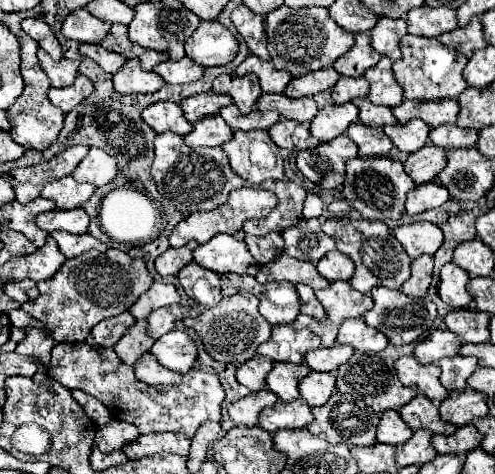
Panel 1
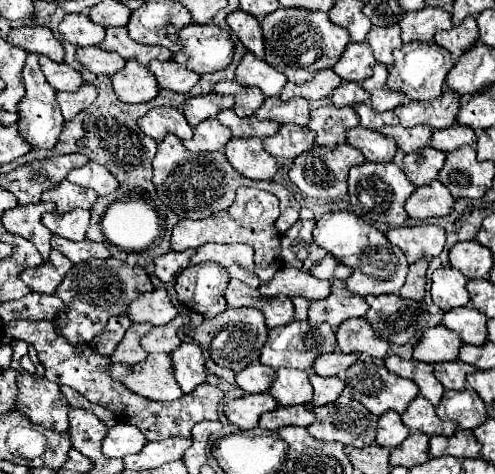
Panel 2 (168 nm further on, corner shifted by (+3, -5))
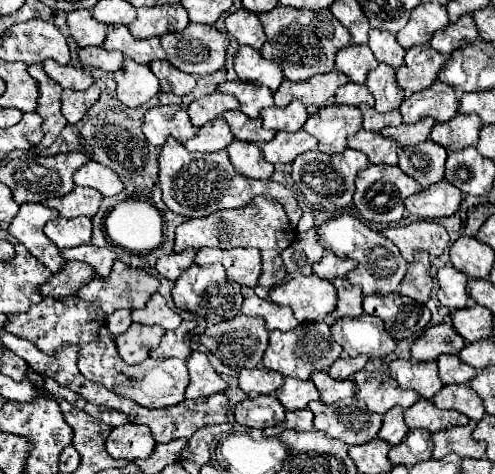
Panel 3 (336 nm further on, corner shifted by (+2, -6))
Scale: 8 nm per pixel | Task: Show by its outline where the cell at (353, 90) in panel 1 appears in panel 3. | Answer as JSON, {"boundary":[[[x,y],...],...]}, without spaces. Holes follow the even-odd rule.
{"boundary":[[[347,82],[345,86],[337,88],[335,102],[337,104],[347,104],[347,106],[361,106],[361,104],[373,106],[373,96],[371,96],[371,92],[367,90],[365,84]]]}

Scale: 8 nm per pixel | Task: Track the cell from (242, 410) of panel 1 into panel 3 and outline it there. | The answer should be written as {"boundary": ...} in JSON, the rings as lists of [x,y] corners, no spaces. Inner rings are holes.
{"boundary":[[[273,394],[265,396],[255,396],[239,402],[235,406],[235,420],[241,426],[247,428],[265,428],[265,426],[275,426],[283,420],[285,408]]]}

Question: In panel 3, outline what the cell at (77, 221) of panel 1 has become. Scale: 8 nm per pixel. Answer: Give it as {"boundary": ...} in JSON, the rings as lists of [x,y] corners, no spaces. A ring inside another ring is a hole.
{"boundary":[[[51,218],[45,224],[47,238],[59,248],[71,248],[91,242],[91,218]]]}

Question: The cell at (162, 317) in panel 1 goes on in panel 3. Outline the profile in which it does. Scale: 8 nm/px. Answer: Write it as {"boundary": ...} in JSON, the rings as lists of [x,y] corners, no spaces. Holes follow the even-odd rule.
{"boundary":[[[183,322],[177,330],[167,330],[161,344],[149,352],[153,358],[187,358],[191,348],[187,348],[185,336],[193,328],[193,322]]]}

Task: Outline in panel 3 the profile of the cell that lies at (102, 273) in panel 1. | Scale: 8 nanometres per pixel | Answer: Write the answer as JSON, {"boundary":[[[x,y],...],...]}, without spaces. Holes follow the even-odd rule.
{"boundary":[[[117,260],[113,264],[111,274],[107,278],[101,278],[101,276],[91,278],[87,284],[83,284],[75,292],[75,296],[85,300],[85,302],[89,302],[89,304],[93,304],[93,306],[97,306],[101,310],[101,316],[107,318],[117,308],[129,308],[129,310],[131,308],[145,308],[147,300],[157,292],[157,288],[159,288],[159,280],[157,278],[153,278],[151,274],[147,274],[141,268],[131,268],[131,266],[123,264],[121,260]]]}

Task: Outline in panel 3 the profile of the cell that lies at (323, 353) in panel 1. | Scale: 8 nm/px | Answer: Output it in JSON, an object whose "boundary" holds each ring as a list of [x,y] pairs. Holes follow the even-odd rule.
{"boundary":[[[339,356],[339,360],[335,360],[331,366],[329,366],[329,370],[327,370],[327,374],[331,376],[331,378],[339,378],[339,380],[343,380],[343,378],[349,378],[351,374],[355,374],[357,370],[361,370],[363,366],[365,366],[365,362],[367,362],[369,358],[367,356],[357,356],[357,358],[351,358],[351,356]]]}

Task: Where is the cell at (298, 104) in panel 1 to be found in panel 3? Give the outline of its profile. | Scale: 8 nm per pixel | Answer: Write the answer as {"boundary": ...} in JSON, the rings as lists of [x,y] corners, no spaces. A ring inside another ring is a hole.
{"boundary":[[[295,100],[285,108],[279,106],[271,106],[267,110],[261,112],[261,120],[265,128],[271,130],[285,130],[285,132],[297,132],[303,128],[305,120],[307,120],[307,110],[303,106],[303,102]]]}

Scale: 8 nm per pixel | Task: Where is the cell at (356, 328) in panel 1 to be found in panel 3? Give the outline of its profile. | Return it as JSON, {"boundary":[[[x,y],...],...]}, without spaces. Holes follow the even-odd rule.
{"boundary":[[[361,314],[357,318],[337,320],[331,326],[331,336],[349,356],[365,354],[369,358],[385,358],[395,350],[395,340],[387,336],[377,316]]]}

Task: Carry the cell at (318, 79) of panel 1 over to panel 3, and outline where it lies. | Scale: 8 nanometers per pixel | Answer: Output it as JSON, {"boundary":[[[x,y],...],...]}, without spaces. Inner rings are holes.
{"boundary":[[[337,70],[321,74],[321,76],[313,76],[307,82],[291,82],[291,80],[283,80],[283,84],[279,86],[279,90],[273,94],[275,96],[275,104],[277,106],[287,106],[293,100],[301,100],[305,106],[313,104],[313,106],[323,106],[333,92],[347,84],[349,78]]]}

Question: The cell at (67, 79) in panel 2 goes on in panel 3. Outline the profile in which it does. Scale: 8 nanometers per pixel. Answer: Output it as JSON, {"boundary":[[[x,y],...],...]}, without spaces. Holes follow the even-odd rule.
{"boundary":[[[45,60],[43,62],[45,72],[61,84],[61,88],[71,88],[71,90],[87,90],[87,86],[93,84],[93,76],[89,70],[75,68],[71,64],[61,66],[55,60]]]}

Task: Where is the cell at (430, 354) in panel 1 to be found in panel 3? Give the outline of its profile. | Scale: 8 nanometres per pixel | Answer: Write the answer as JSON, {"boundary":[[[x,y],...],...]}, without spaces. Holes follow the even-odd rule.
{"boundary":[[[437,324],[427,328],[411,346],[411,356],[419,362],[433,362],[441,354],[459,354],[465,346],[465,340],[449,326]]]}

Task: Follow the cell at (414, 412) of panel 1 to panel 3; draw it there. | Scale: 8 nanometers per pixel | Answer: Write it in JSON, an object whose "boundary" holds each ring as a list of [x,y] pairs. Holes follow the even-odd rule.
{"boundary":[[[419,398],[411,408],[405,410],[405,424],[409,428],[425,428],[429,432],[447,430],[453,426],[467,426],[467,416],[451,410],[439,410],[431,400]]]}

